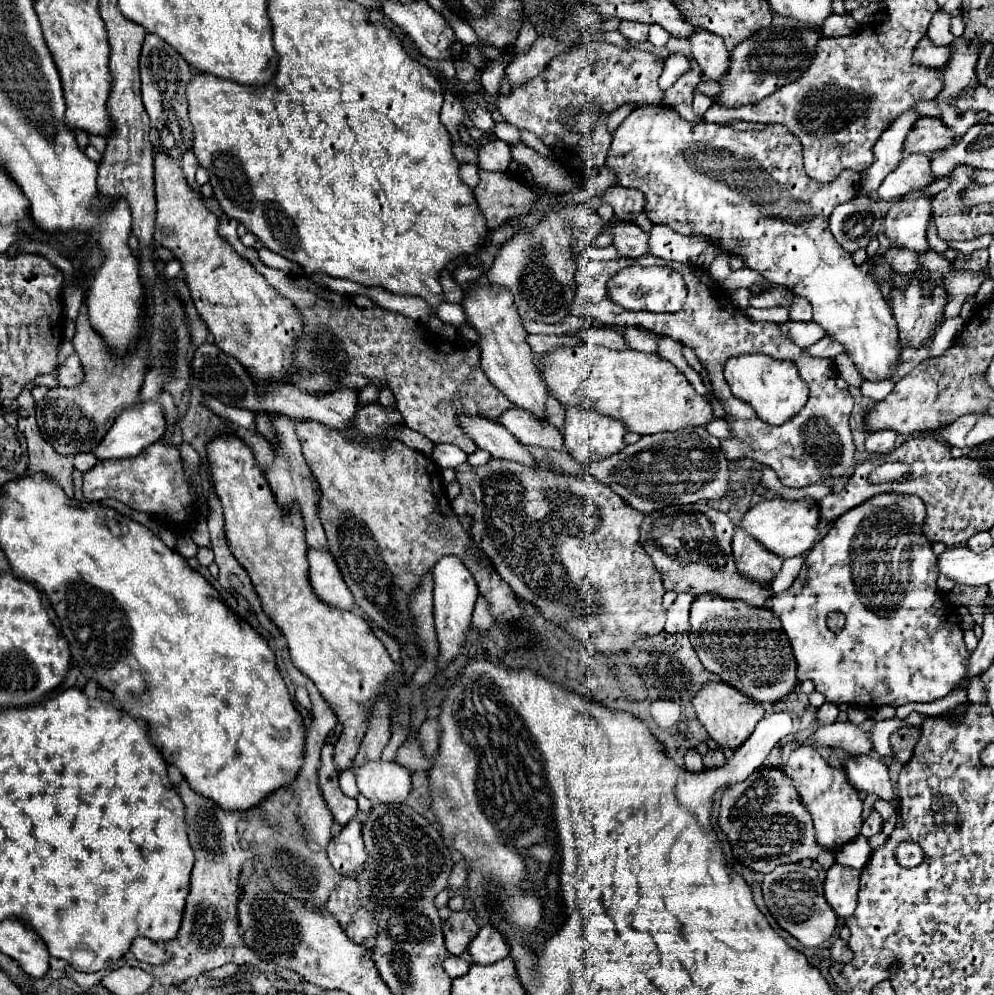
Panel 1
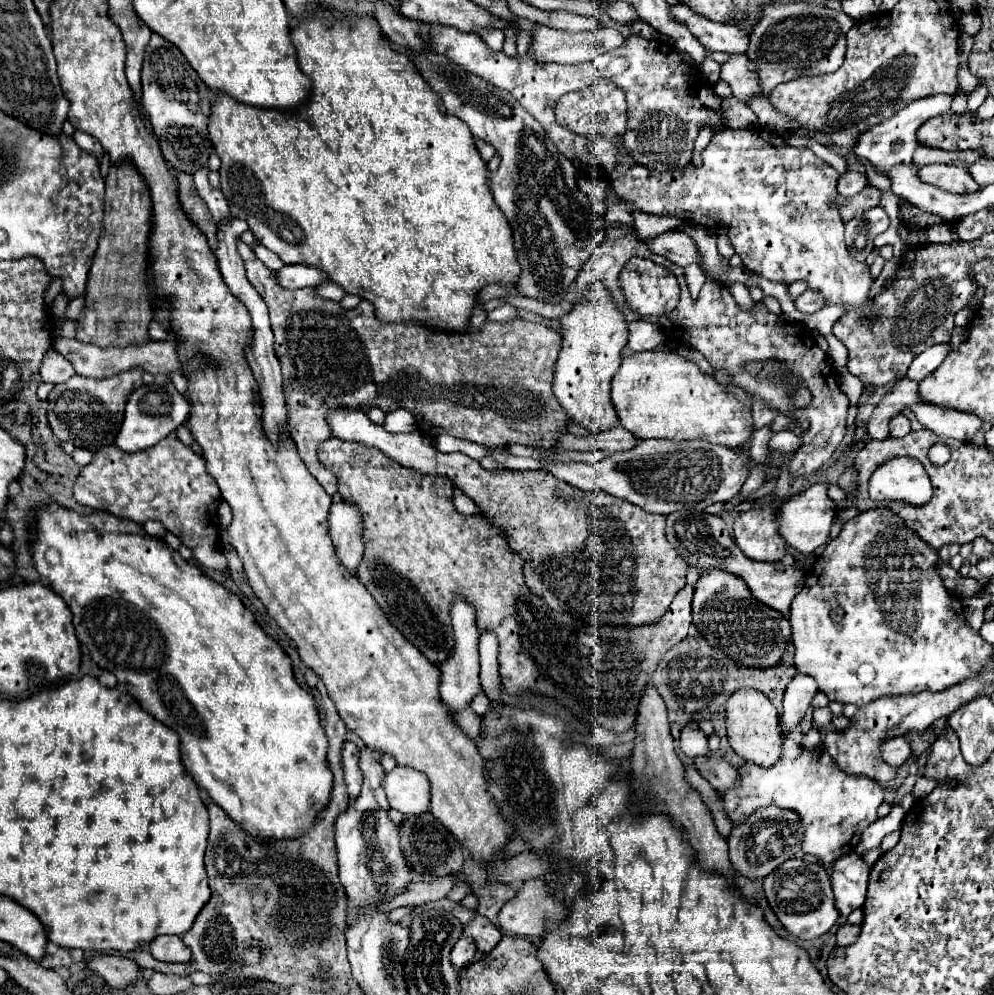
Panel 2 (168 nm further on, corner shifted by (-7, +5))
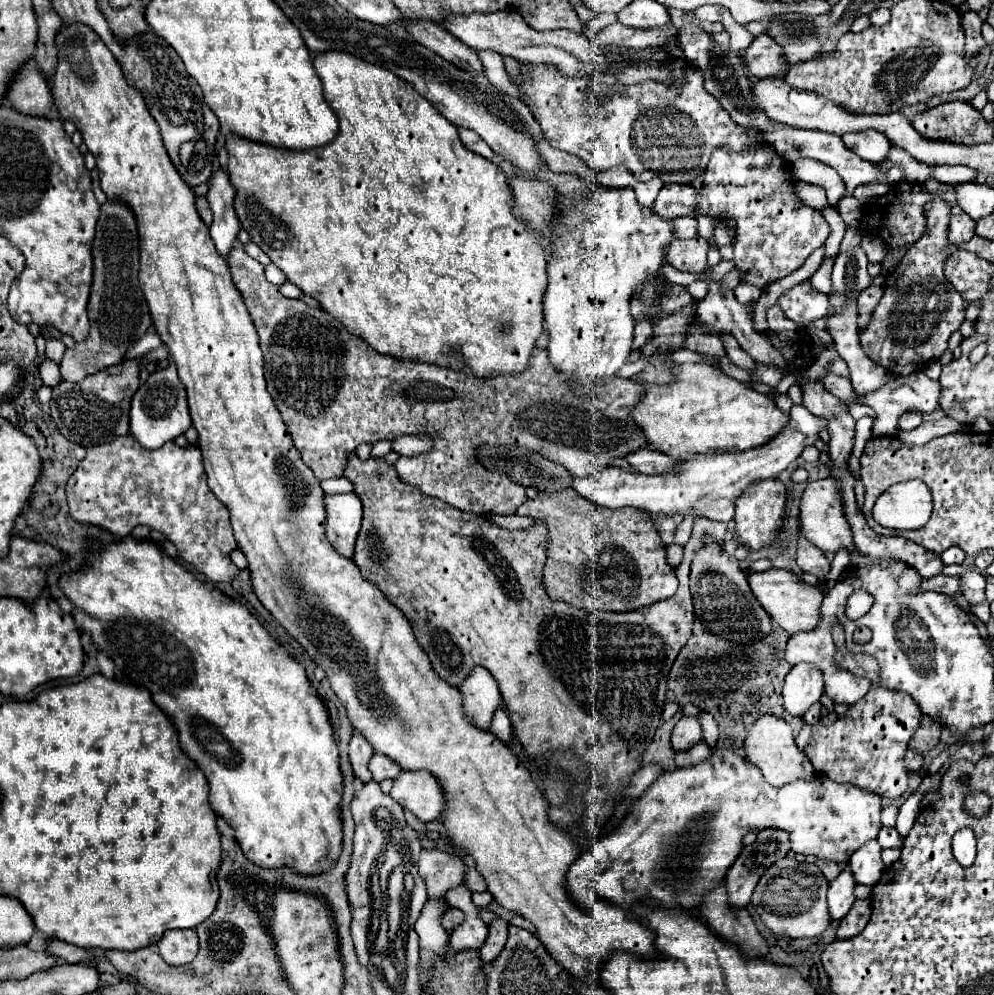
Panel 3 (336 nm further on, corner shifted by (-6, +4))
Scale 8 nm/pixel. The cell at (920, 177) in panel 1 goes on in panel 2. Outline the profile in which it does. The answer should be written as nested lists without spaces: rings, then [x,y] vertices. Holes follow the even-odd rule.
[[[948,164],[920,166],[918,178],[922,182],[934,184],[934,186],[938,186],[942,190],[950,190],[950,192],[974,192],[974,188],[978,188],[978,184],[968,174],[968,170],[958,168],[958,166],[948,166]]]

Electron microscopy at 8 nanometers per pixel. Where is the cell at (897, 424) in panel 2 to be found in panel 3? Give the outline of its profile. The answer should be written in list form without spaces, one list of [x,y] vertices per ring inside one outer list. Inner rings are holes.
[[[907,411],[899,417],[899,429],[901,431],[911,431],[923,423],[923,415],[917,411]]]

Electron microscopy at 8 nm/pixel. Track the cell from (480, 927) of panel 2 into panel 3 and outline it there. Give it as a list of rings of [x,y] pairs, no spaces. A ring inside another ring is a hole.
[[[497,919],[489,925],[489,937],[485,941],[485,945],[481,947],[481,961],[489,963],[493,959],[497,959],[497,955],[501,953],[501,949],[505,947],[507,941],[507,923],[503,919]]]

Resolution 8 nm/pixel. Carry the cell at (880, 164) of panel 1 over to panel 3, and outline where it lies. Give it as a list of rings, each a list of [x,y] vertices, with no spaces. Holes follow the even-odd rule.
[[[877,131],[847,133],[841,139],[843,139],[843,143],[845,143],[847,149],[851,149],[853,153],[857,153],[861,159],[873,161],[873,163],[883,161],[885,153],[889,153],[889,149],[893,147],[893,145],[889,145],[889,141],[885,141],[885,135],[877,133]]]

